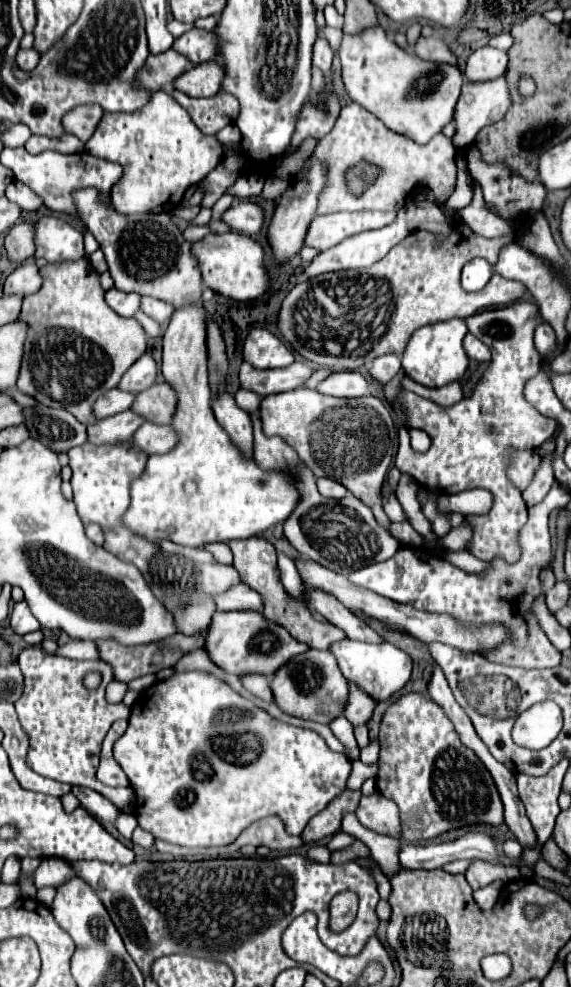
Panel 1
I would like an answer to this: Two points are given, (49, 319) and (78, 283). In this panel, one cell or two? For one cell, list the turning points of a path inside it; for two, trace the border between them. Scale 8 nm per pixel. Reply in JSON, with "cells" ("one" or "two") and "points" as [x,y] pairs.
{"cells":"one","points":[[66,300]]}

